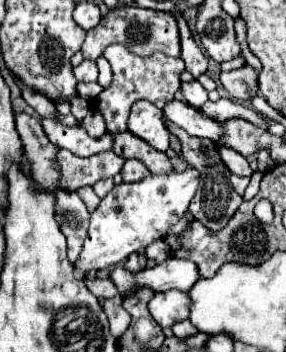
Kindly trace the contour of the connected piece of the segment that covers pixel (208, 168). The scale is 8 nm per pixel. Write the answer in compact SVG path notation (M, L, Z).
M165 121L167 129L171 133L175 133L181 141L181 147L183 147L183 159L201 173L201 181L199 181L199 189L189 205L189 211L193 213L193 217L197 221L201 221L203 225L211 227L211 231L219 231L223 229L223 225L227 225L227 221L231 219L231 215L239 209L239 205L243 203L243 197L231 187L229 183L229 177L231 177L231 171L227 169L227 165L223 165L221 157L219 157L219 151L217 151L217 145L211 143L211 139L203 139L203 137L193 137L189 135L185 129L179 129L177 125L171 125L171 121Z

